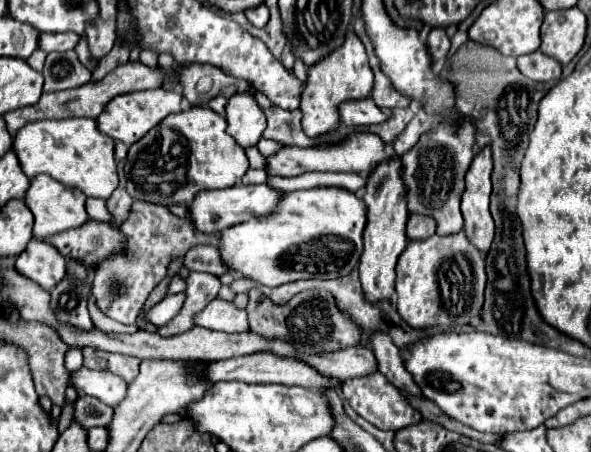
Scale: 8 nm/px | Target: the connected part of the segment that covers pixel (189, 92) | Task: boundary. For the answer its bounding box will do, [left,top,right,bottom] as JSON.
[180,64,252,106]

